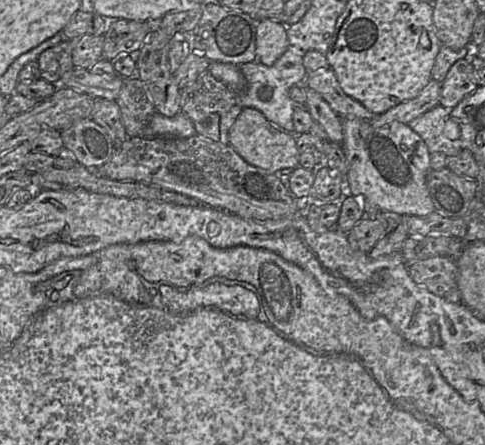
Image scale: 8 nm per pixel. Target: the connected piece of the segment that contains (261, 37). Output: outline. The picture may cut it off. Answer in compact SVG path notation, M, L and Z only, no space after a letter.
M272 19L256 21L256 59L272 66L288 47L287 26Z

